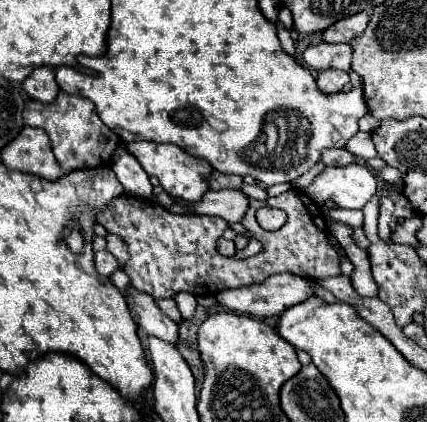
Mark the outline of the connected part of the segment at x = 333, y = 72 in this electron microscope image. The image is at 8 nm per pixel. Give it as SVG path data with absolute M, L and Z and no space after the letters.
M324 69L324 71L318 73L318 79L316 79L320 91L324 91L324 93L336 93L348 81L350 81L348 73L346 71L338 71L338 69Z

